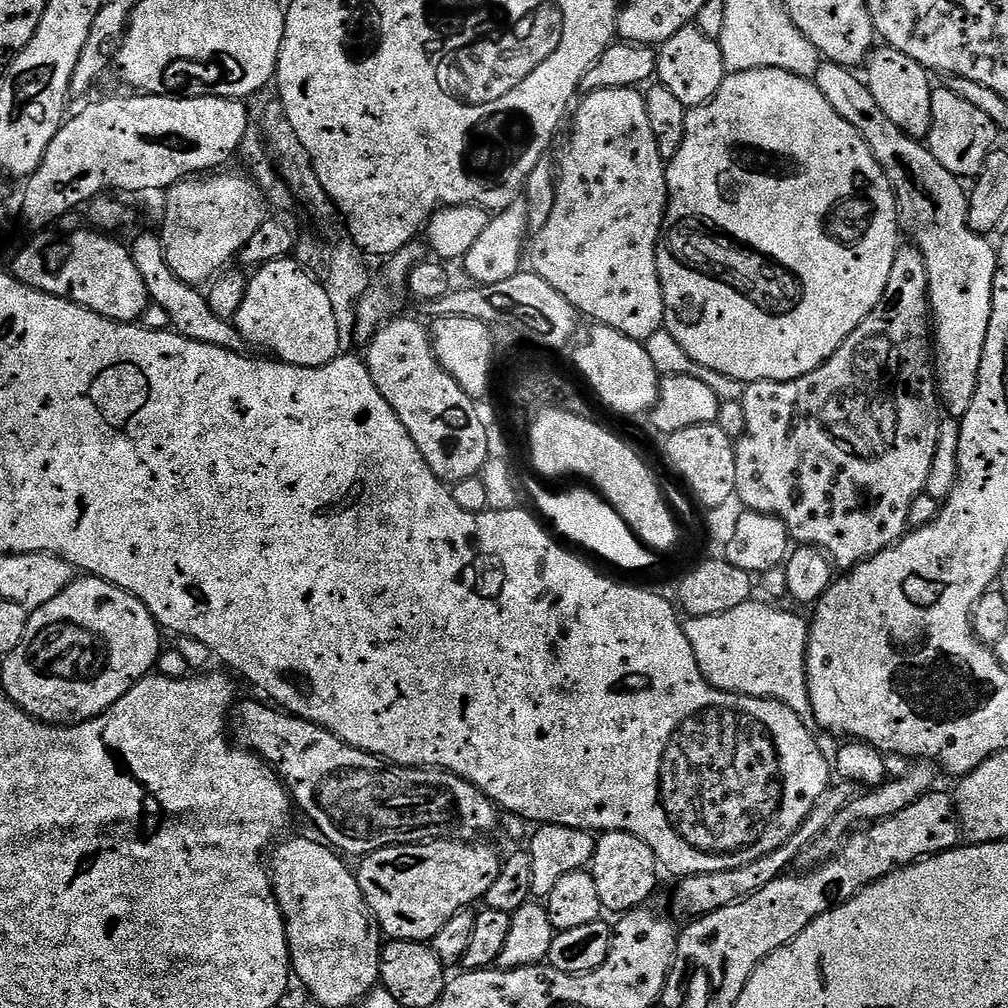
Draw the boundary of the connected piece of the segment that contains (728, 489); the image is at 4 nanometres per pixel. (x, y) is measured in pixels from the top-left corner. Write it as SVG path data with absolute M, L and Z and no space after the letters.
M703 424L678 430L664 441L664 456L668 464L688 483L690 491L707 511L721 506L723 502L736 494L736 445L719 426Z

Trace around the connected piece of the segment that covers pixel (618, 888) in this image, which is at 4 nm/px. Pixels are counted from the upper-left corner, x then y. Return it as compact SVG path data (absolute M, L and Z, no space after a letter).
M625 832L603 833L596 841L590 871L598 886L598 898L602 898L604 912L623 914L647 905L656 888L656 868L658 861L654 850L650 850L642 838Z

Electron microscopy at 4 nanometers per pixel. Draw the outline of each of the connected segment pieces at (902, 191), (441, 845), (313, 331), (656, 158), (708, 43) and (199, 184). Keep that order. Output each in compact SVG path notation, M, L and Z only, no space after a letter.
M831 62L821 63L817 68L814 82L822 90L826 102L858 130L858 134L866 142L866 146L874 154L878 166L882 166L884 177L890 182L892 193L896 195L896 207L903 223L912 231L915 247L924 255L924 265L928 275L928 302L930 320L934 325L934 375L938 389L938 399L943 411L952 418L962 418L966 410L970 410L970 402L974 402L974 394L978 386L978 374L982 366L982 350L986 346L986 334L992 317L992 283L996 277L998 252L987 244L985 237L975 232L968 224L969 193L963 188L961 181L946 166L934 158L927 143L906 136L894 122L882 114L880 107L874 102L874 94L870 94L867 83L856 77L855 71Z
M429 840L380 848L363 857L355 869L356 881L381 933L388 940L431 942L454 914L471 909L475 900L483 901L502 863L502 856L484 843Z
M294 258L271 260L251 273L246 298L234 321L249 345L269 348L275 359L295 368L321 368L341 355L338 319L325 285Z
M619 88L618 90L598 90L587 93L575 105L570 116L572 129L568 132L568 141L560 152L558 159L558 175L556 177L556 197L554 198L554 210L550 218L539 229L536 241L530 244L530 260L532 256L531 271L537 272L570 306L576 308L581 317L589 316L597 325L613 328L622 334L626 334L631 340L641 342L648 341L656 331L664 328L664 295L662 294L662 282L658 274L658 258L656 250L660 246L660 238L664 230L664 221L668 211L668 173L666 171L665 157L660 155L658 142L654 138L654 130L650 130L650 117L646 114L646 102L644 92L635 88Z
M685 26L659 45L656 53L655 79L686 109L697 108L714 98L726 75L722 50L717 37L702 34L695 26Z
M220 170L215 174L200 174L195 178L179 180L167 189L168 197L162 223L158 228L160 241L166 250L170 270L193 286L211 281L254 238L254 230L266 218L264 196L248 176Z

